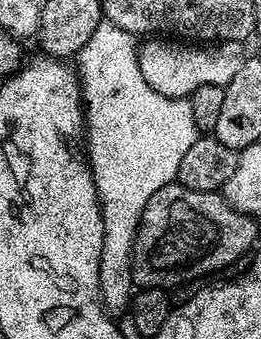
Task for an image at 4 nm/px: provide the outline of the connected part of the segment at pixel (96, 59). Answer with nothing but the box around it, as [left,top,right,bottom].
[74,22,198,314]

